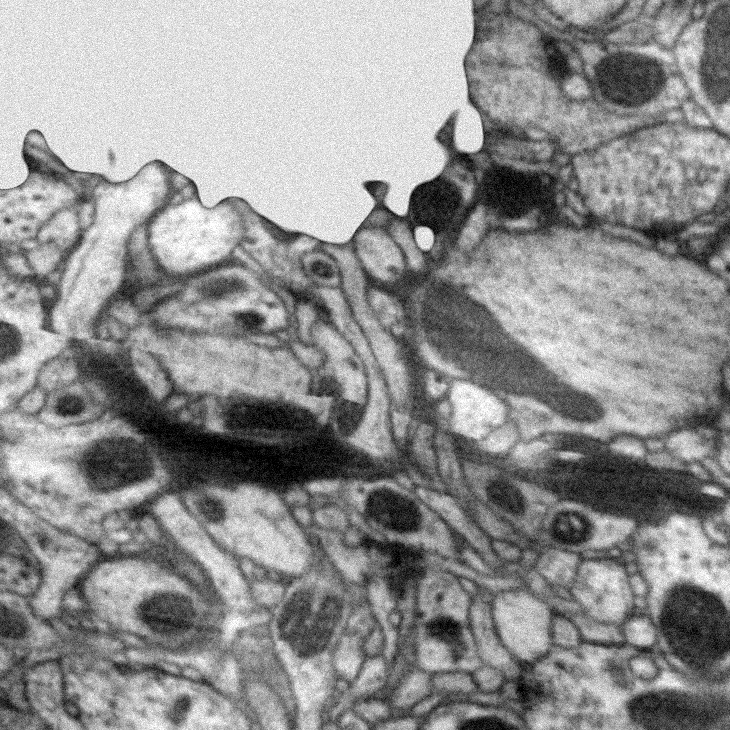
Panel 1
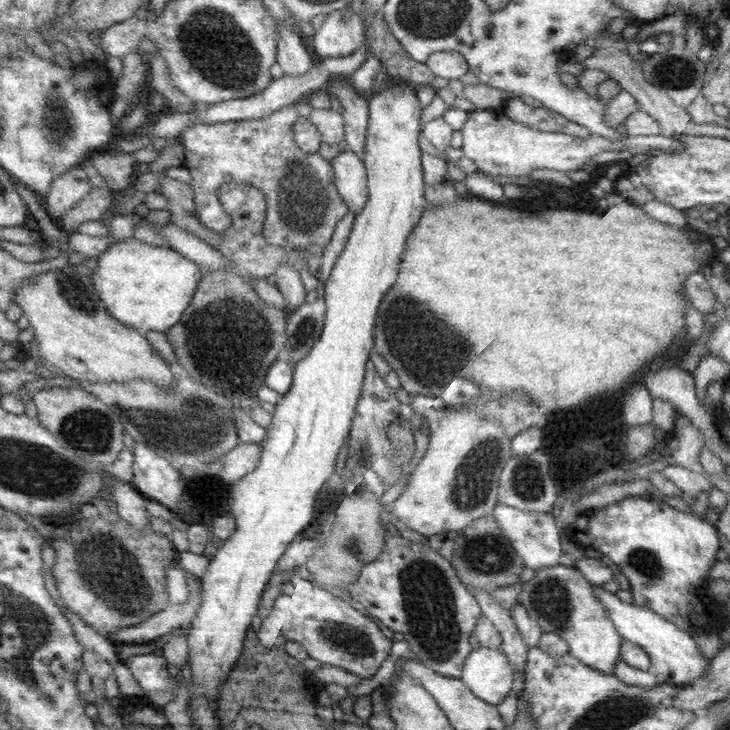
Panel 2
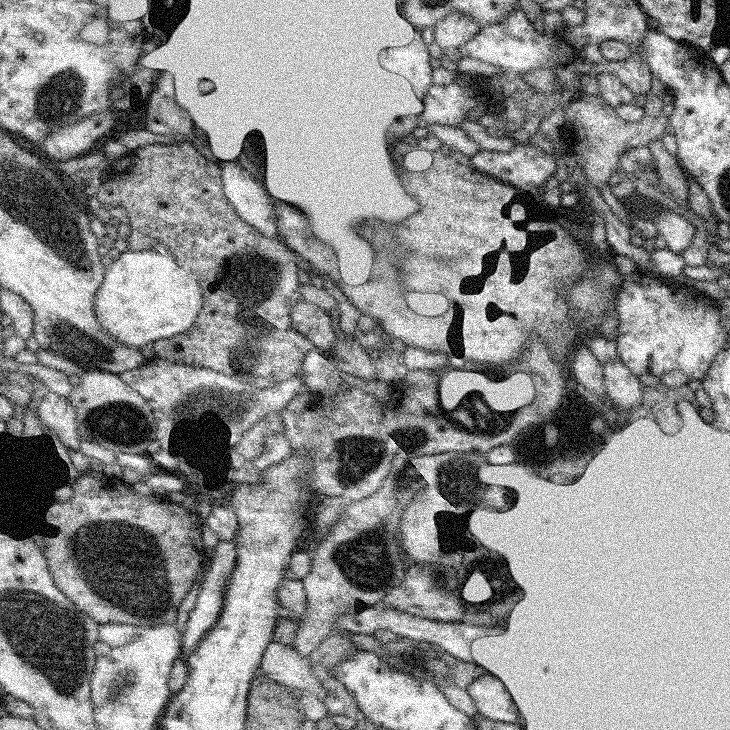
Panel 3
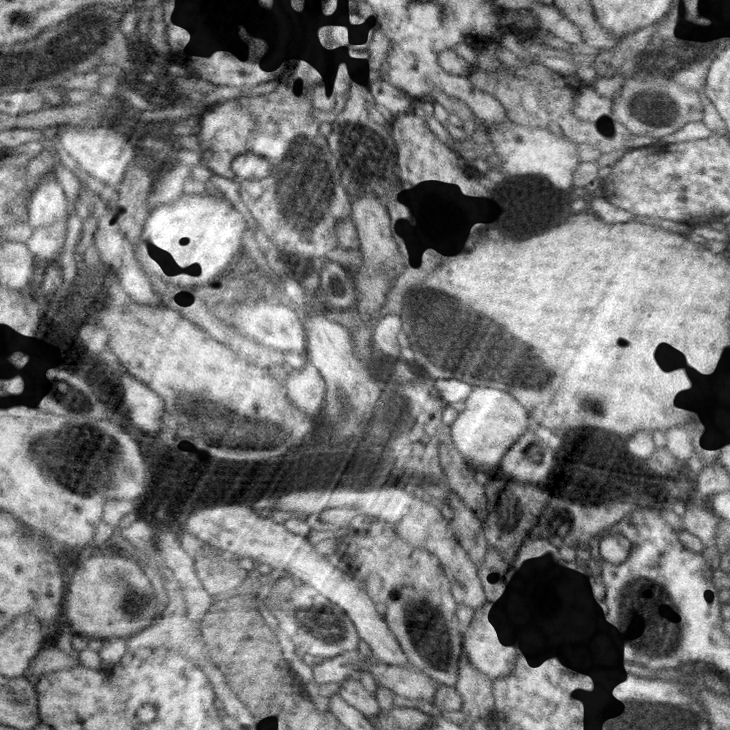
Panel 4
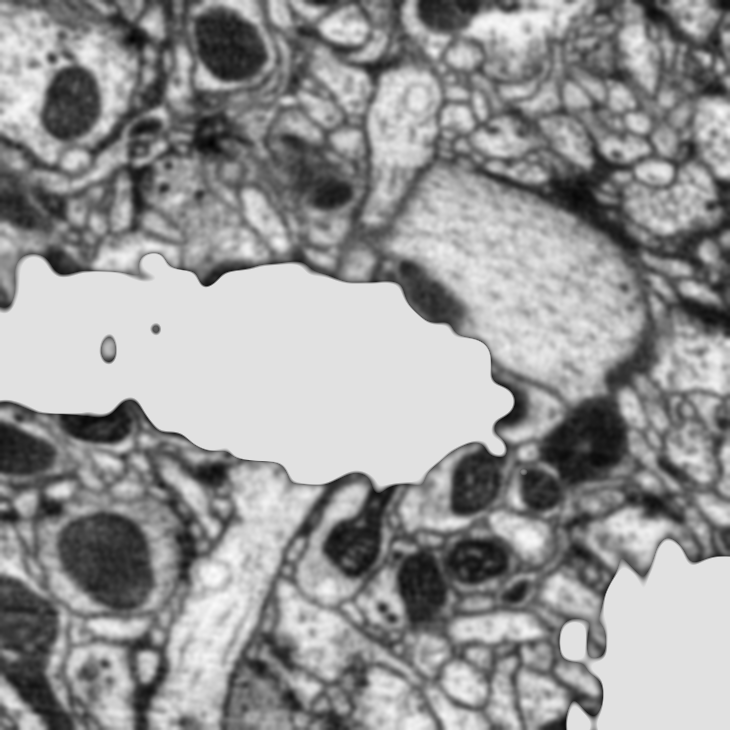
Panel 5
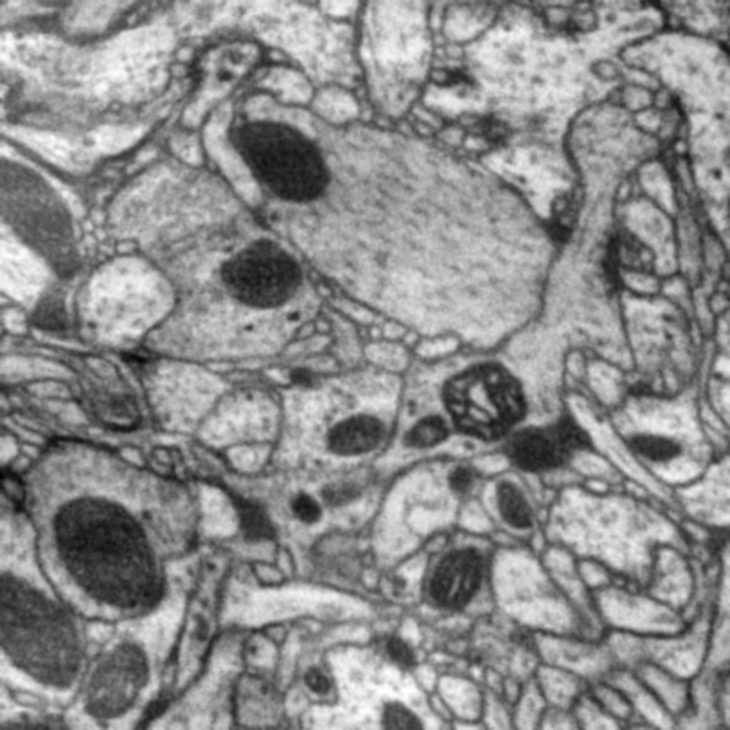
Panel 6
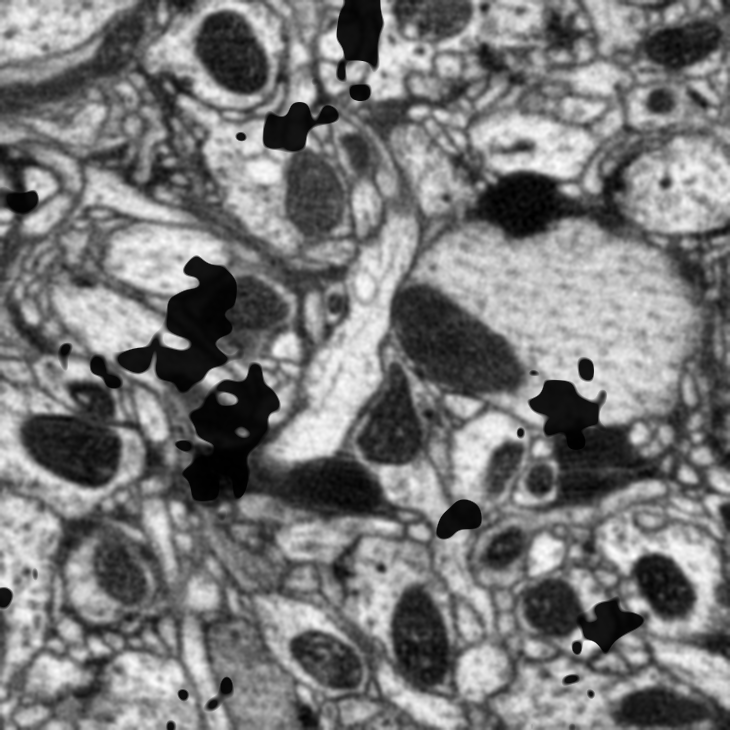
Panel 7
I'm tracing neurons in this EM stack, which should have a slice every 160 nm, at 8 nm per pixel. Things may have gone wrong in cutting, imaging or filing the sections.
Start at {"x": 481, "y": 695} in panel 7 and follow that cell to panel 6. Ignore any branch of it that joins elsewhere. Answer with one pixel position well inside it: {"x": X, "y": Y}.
{"x": 461, "y": 696}

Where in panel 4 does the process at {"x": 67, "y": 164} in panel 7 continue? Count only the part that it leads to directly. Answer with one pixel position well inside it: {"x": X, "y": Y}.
{"x": 113, "y": 246}

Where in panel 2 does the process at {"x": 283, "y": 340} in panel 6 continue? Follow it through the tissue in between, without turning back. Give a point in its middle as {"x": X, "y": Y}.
{"x": 229, "y": 339}

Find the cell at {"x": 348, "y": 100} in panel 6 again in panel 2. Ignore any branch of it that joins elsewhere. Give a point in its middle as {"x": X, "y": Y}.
{"x": 352, "y": 181}

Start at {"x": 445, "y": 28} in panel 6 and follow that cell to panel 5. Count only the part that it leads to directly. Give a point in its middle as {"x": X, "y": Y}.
{"x": 463, "y": 56}

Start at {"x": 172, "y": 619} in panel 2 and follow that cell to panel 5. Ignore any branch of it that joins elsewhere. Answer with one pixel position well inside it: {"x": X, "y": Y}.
{"x": 110, "y": 629}

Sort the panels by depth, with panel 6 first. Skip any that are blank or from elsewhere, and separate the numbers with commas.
6, 3, 5, 2, 7, 4, 1

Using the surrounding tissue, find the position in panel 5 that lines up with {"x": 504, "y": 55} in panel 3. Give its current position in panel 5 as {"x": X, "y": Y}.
{"x": 515, "y": 66}

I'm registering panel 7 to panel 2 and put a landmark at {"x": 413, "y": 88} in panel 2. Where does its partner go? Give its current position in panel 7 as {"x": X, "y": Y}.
{"x": 415, "y": 89}

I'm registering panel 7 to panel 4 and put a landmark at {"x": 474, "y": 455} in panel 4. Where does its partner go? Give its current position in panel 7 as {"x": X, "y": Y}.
{"x": 482, "y": 479}

